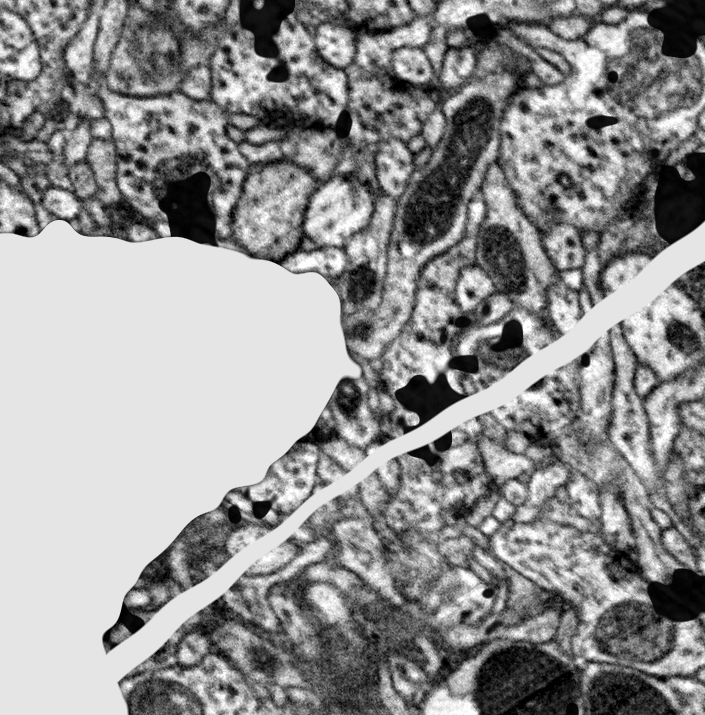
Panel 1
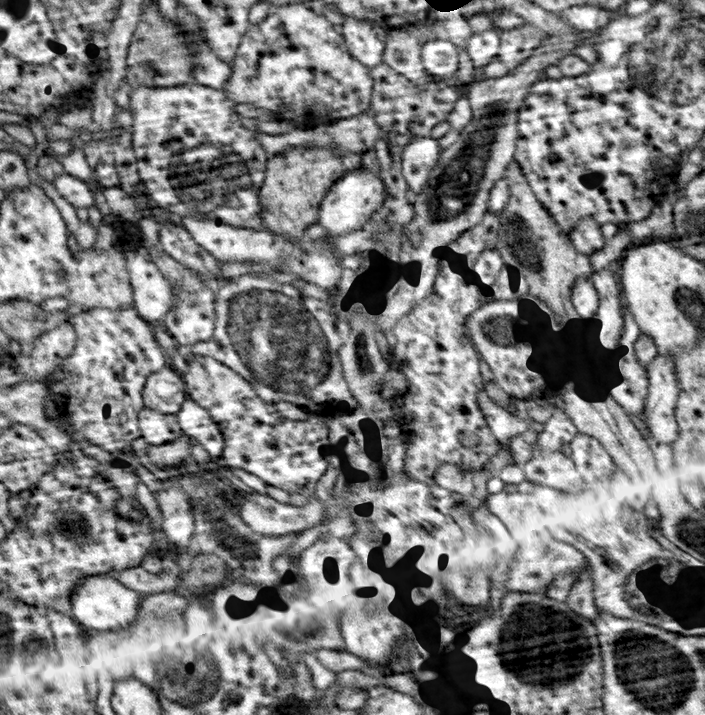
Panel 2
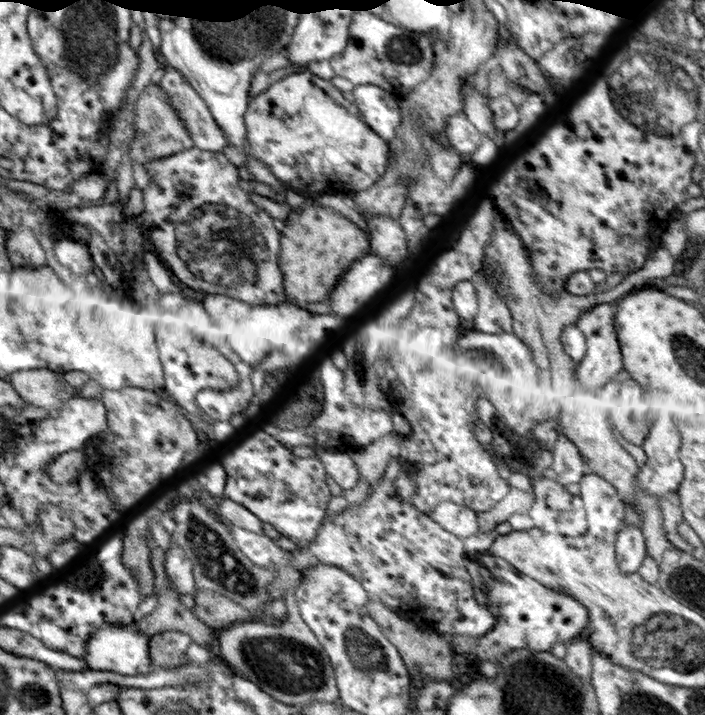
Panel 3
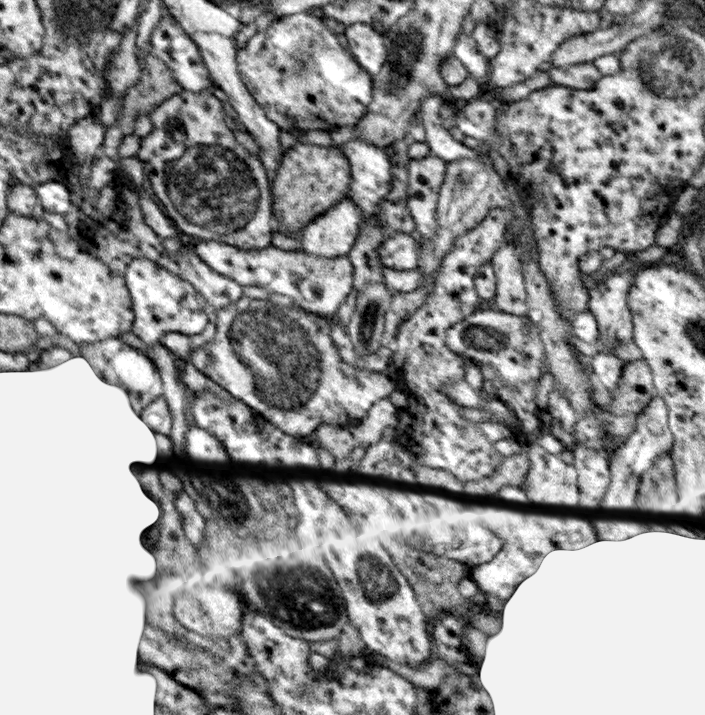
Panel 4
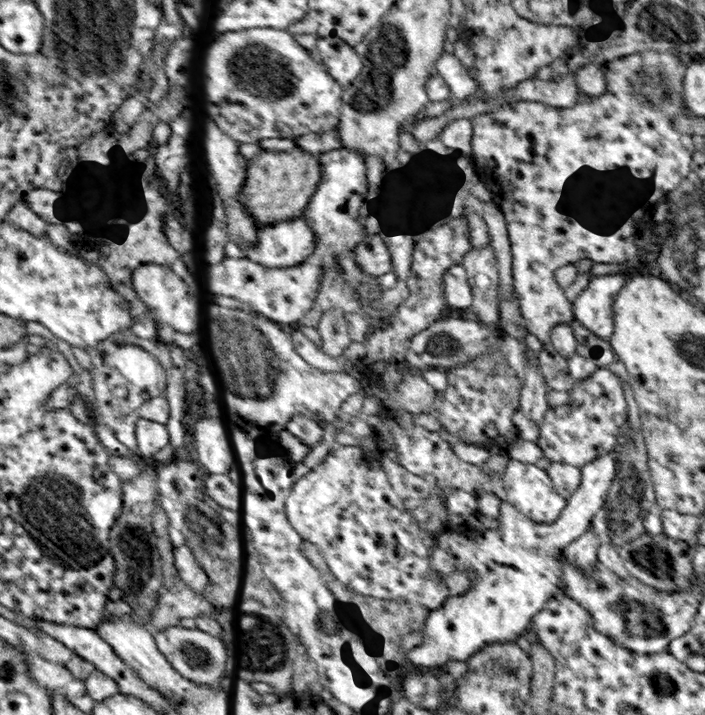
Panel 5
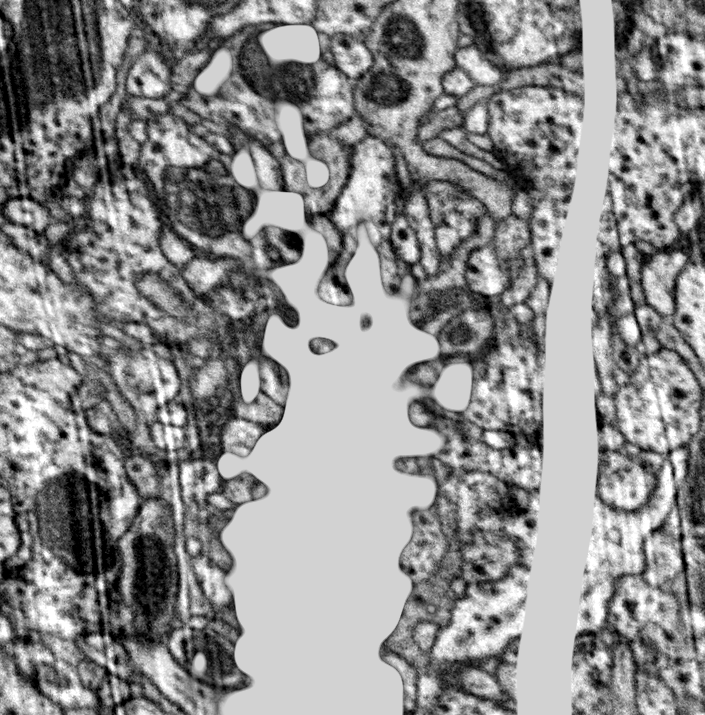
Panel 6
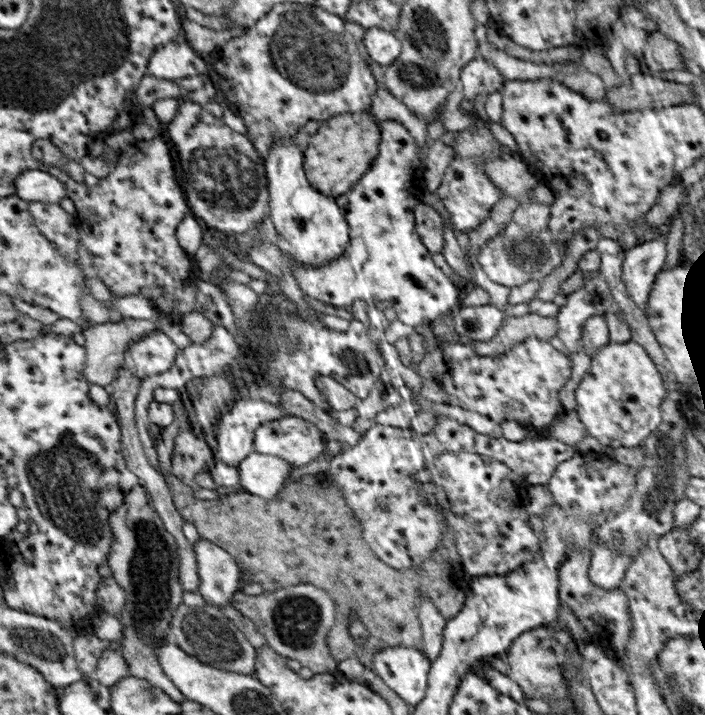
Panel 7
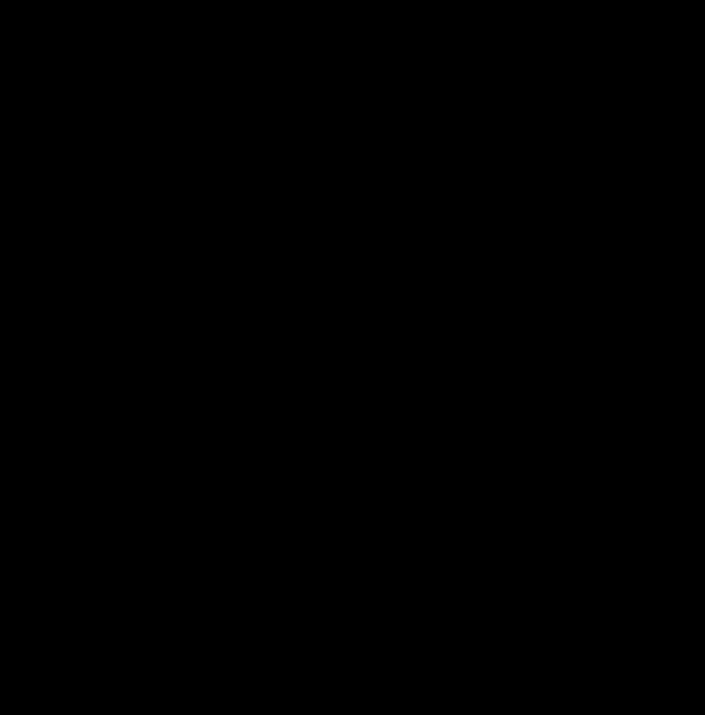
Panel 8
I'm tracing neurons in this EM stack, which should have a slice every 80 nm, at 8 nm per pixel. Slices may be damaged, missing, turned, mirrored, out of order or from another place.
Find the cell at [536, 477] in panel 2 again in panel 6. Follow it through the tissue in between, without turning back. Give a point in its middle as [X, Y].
[623, 484]

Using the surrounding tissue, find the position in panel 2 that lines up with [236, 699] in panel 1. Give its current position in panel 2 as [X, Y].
[257, 659]

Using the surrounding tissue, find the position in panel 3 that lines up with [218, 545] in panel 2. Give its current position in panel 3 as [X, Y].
[219, 584]

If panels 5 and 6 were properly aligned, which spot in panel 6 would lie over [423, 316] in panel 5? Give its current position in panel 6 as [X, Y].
[447, 304]

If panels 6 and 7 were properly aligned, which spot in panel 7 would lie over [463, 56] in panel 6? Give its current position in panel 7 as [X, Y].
[480, 46]

